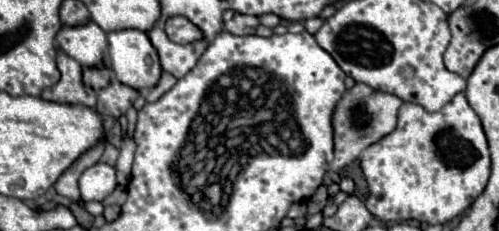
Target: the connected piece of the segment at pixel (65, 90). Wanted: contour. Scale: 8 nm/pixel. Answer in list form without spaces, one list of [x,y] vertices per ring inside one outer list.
[[[58,50],[56,66],[60,70],[60,80],[54,86],[44,88],[40,96],[44,100],[52,100],[52,102],[84,104],[84,106],[92,108],[96,104],[96,92],[84,86],[82,66],[62,50]]]

